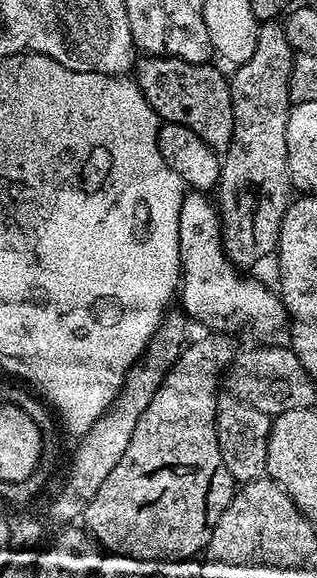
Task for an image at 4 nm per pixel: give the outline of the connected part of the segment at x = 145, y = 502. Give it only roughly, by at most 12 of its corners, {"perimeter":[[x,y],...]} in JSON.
{"perimeter":[[188,342],[81,516],[100,548],[187,559],[237,490]]}

